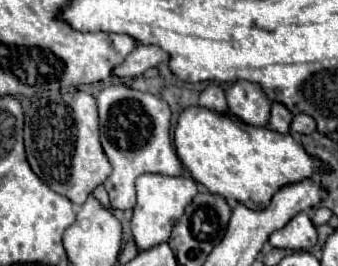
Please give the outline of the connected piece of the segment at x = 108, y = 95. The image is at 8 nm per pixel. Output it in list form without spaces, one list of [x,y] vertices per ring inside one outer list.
[[[106,85],[98,93],[98,113],[100,113],[100,139],[106,157],[112,163],[112,173],[104,187],[110,195],[112,209],[132,209],[136,205],[134,181],[142,173],[162,173],[162,175],[184,175],[182,161],[178,159],[172,139],[170,139],[170,119],[172,111],[168,103],[152,93],[142,93],[128,89],[124,85]]]

